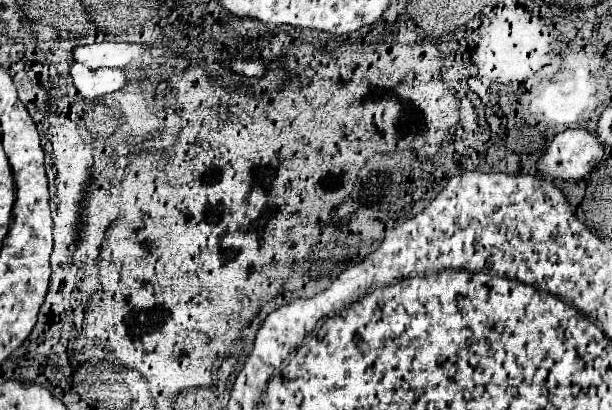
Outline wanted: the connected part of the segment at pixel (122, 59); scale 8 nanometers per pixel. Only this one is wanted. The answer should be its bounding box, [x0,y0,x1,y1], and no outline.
[73,41,143,67]

